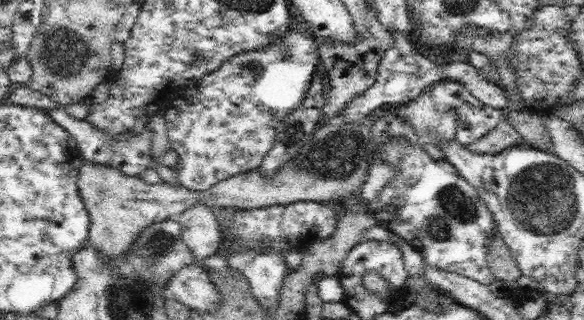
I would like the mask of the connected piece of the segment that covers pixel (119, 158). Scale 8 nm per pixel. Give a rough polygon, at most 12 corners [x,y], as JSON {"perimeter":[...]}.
{"perimeter":[[62,107],[47,110],[89,163],[137,176],[150,167],[152,131],[116,139]]}

